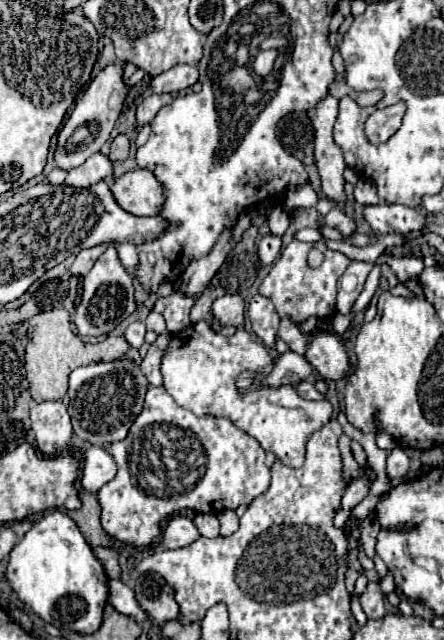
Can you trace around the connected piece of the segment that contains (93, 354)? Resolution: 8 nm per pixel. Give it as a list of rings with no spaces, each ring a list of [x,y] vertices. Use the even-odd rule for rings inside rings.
[[[51,309],[51,311],[43,311],[35,317],[31,317],[29,329],[27,329],[27,339],[29,341],[25,347],[25,369],[27,369],[31,397],[37,403],[63,399],[67,395],[67,377],[75,367],[89,365],[93,361],[123,359],[123,355],[129,349],[129,343],[117,335],[109,335],[103,343],[97,343],[97,345],[83,343],[71,331],[69,313],[65,309]]]

